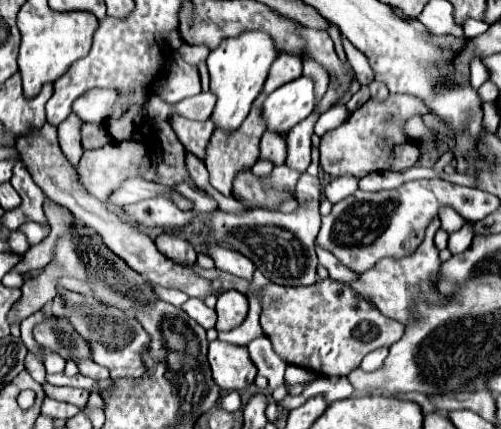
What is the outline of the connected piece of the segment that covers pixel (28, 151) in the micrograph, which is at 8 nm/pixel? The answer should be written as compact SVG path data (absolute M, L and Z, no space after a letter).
M46 123L42 129L36 129L30 135L18 137L16 139L16 149L18 149L18 153L22 157L22 163L26 165L28 173L32 175L36 185L46 193L46 197L50 197L58 205L68 207L80 223L84 223L84 225L92 227L96 233L100 233L100 237L108 245L108 249L112 249L112 253L116 253L120 259L124 259L130 269L134 269L136 273L144 275L152 283L158 283L162 287L180 289L188 297L206 299L208 295L218 295L218 291L212 289L212 281L210 279L202 279L202 277L198 277L198 273L192 273L192 269L174 265L170 259L160 255L156 245L154 245L154 241L146 233L142 233L134 223L122 221L116 213L110 211L110 207L106 203L94 199L92 195L88 195L82 189L82 185L76 183L76 171L66 161L64 153L58 147L58 137L56 137L56 127L54 125Z

